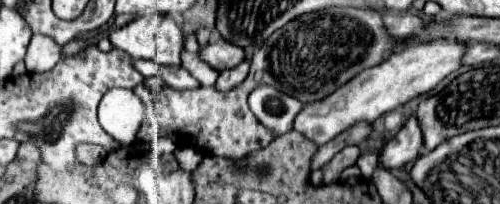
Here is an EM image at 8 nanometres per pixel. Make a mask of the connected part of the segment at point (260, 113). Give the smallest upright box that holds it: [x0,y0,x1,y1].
[249,84,303,136]

